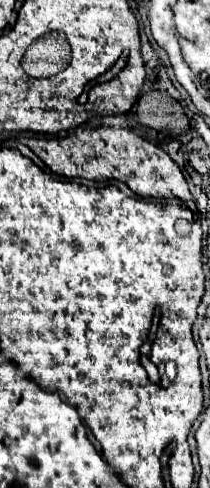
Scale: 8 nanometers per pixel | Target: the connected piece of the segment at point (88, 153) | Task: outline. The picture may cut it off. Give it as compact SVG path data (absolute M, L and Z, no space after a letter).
M94 127L82 129L68 137L30 137L26 145L46 163L50 171L62 177L84 177L94 181L118 179L126 183L140 197L176 197L180 201L194 201L181 169L168 153L142 138L130 129L120 127Z

